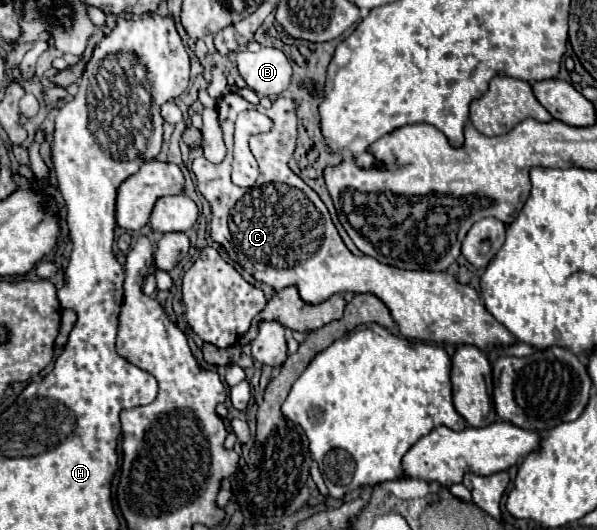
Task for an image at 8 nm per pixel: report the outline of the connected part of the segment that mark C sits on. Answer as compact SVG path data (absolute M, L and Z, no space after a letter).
M226 94L218 108L218 118L228 148L226 160L212 164L198 158L192 164L198 192L210 202L212 208L210 236L228 252L230 260L252 274L254 280L272 286L276 292L286 286L296 286L298 296L308 304L320 304L332 294L344 292L374 294L388 306L400 334L406 338L434 344L474 344L484 350L494 350L514 342L514 336L486 310L478 292L472 286L460 284L448 272L398 270L378 262L372 256L354 256L346 248L320 196L288 168L288 160L296 148L298 126L294 102L288 98L278 98L271 108L263 109L263 113L272 118L276 126L268 134L252 136L250 150L254 156L260 156L260 186L254 186L254 190L264 188L264 192L250 196L248 208L244 208L246 212L240 216L234 214L234 206L248 192L234 186L230 180L234 120L236 112L248 108L254 106L240 94Z

